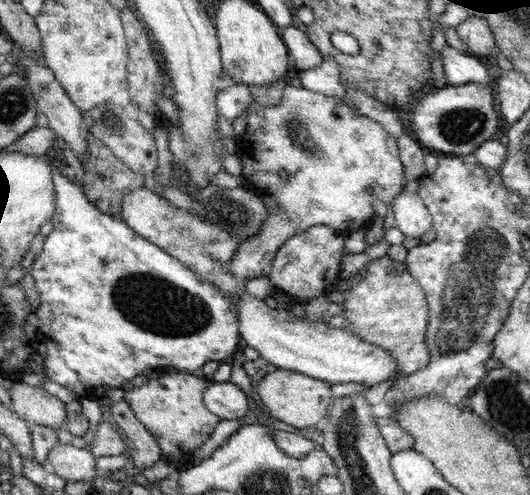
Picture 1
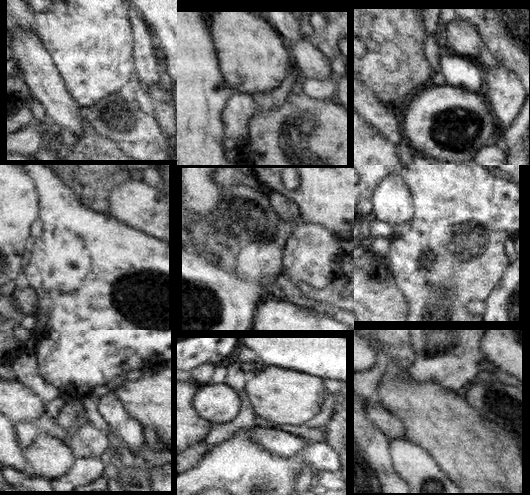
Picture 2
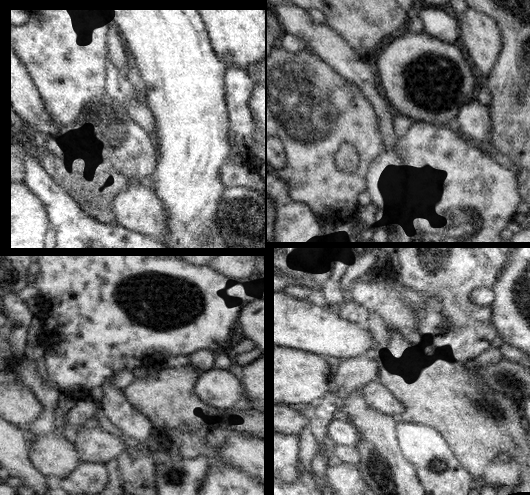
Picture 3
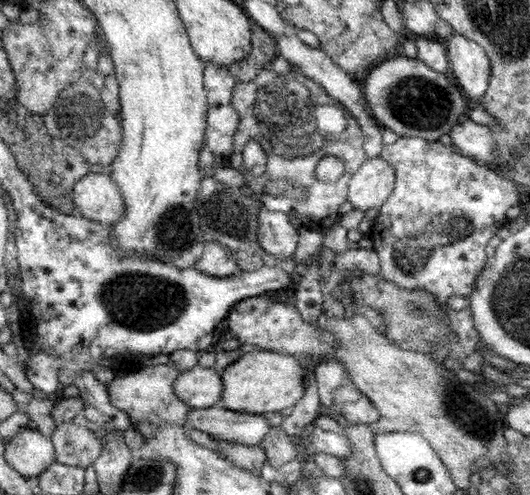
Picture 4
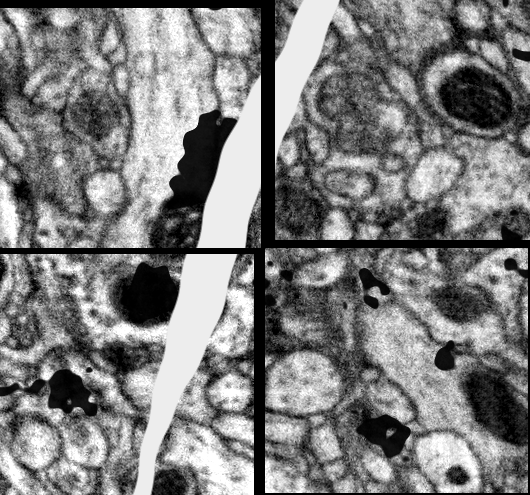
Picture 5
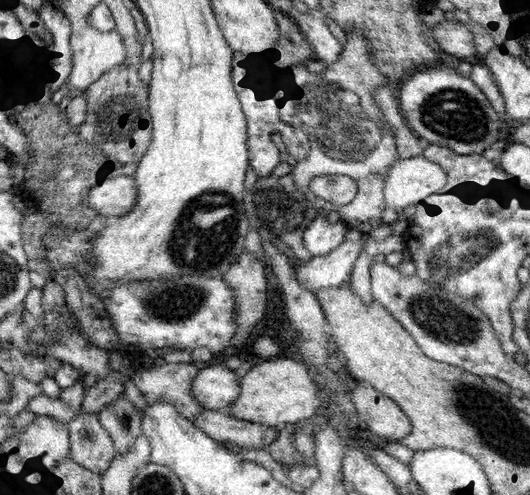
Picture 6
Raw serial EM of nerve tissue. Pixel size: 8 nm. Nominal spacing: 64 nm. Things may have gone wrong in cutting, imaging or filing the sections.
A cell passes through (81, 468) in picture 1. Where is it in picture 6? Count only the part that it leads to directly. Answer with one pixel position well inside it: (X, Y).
(46, 443)

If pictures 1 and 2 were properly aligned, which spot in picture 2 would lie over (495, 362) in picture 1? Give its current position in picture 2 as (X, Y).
(479, 365)

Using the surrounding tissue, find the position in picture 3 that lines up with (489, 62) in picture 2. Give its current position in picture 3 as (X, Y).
(463, 9)

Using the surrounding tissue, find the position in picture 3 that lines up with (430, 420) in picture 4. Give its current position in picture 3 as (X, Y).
(448, 411)

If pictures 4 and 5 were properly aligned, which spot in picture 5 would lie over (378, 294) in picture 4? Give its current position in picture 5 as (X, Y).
(420, 295)

